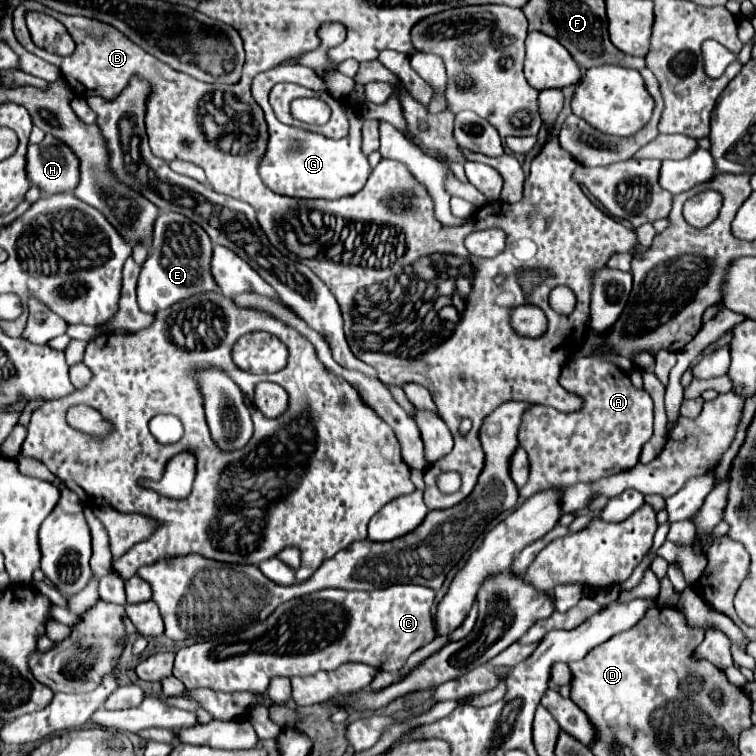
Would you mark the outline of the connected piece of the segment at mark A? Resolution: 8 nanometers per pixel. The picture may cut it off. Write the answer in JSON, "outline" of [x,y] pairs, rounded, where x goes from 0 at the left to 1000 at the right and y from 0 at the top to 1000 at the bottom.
{"outline":[[[763,474],[751,481],[743,489],[739,507],[750,517],[771,526],[771,540],[766,545],[739,545],[729,537],[702,537],[692,548],[687,582],[700,601],[702,624],[700,638],[687,648],[687,664],[726,646],[755,643],[763,638],[787,638],[798,630],[819,627],[829,619],[837,619],[845,611],[851,587],[864,574],[864,529],[853,513],[840,513],[832,497],[819,489],[819,484],[792,474]]]}

